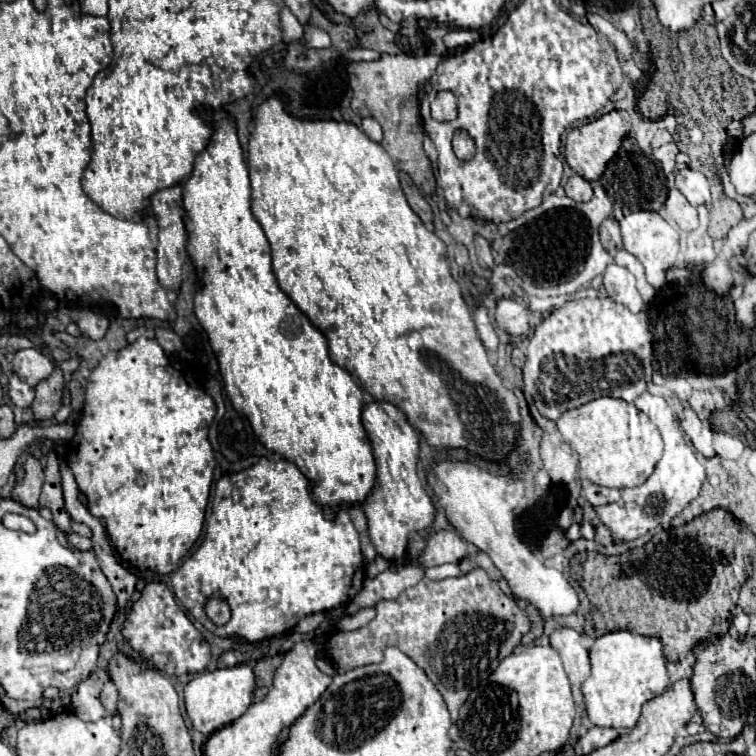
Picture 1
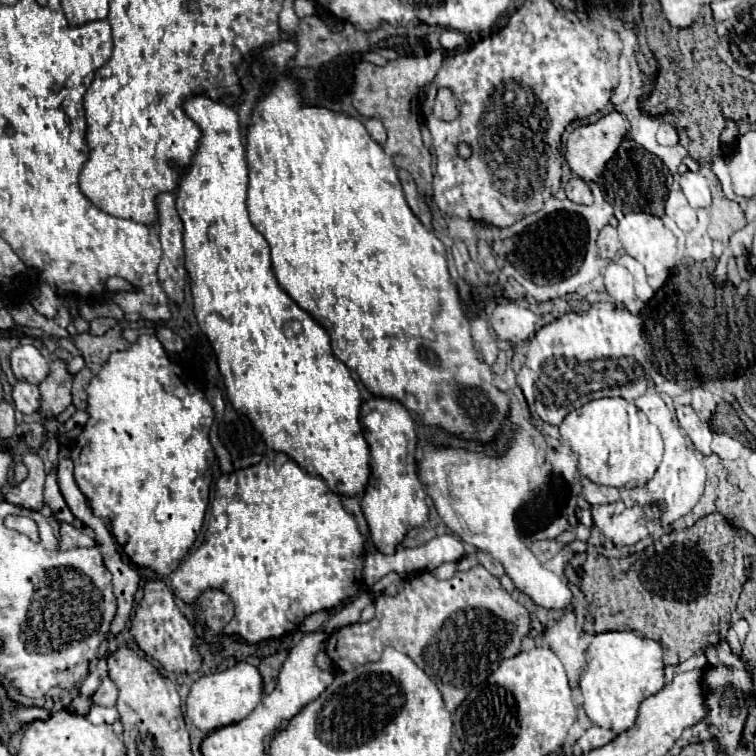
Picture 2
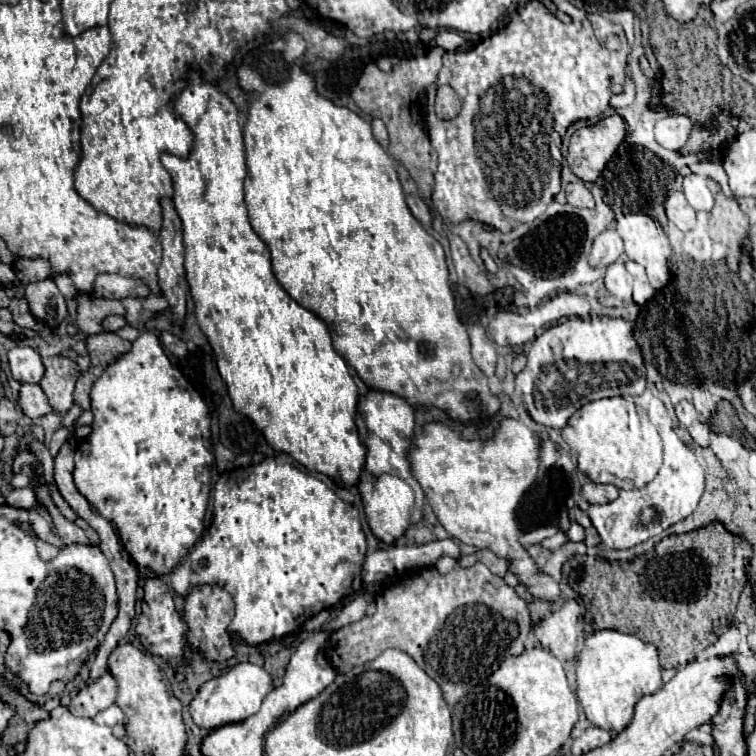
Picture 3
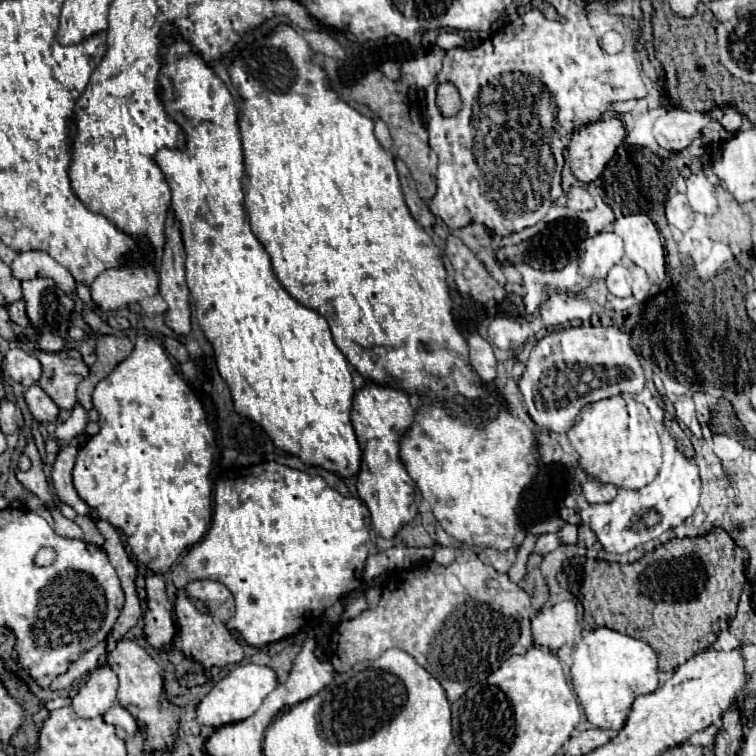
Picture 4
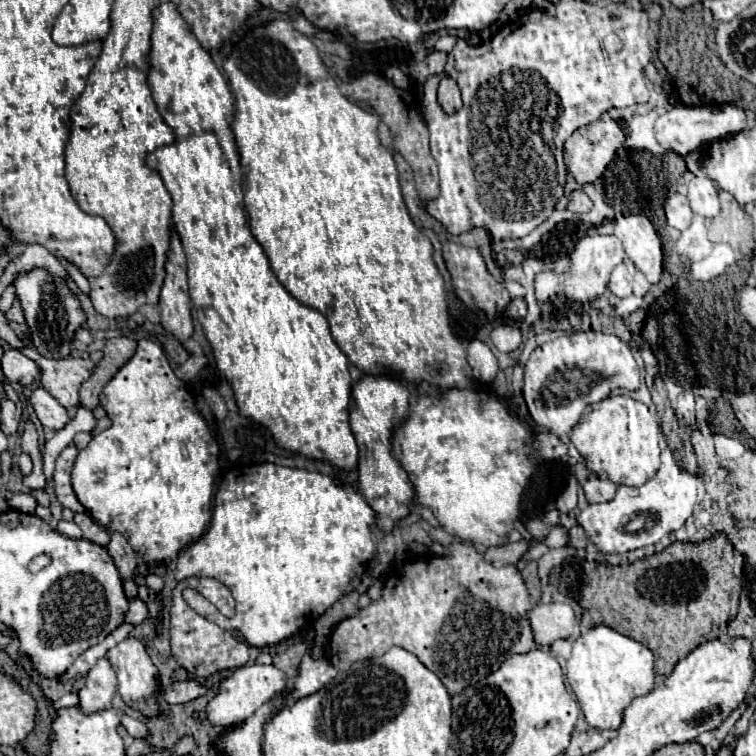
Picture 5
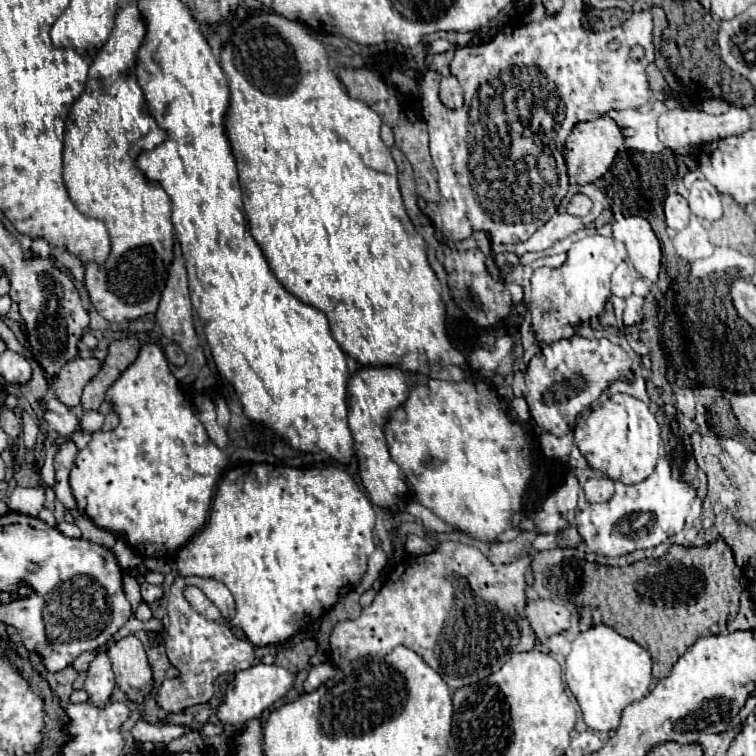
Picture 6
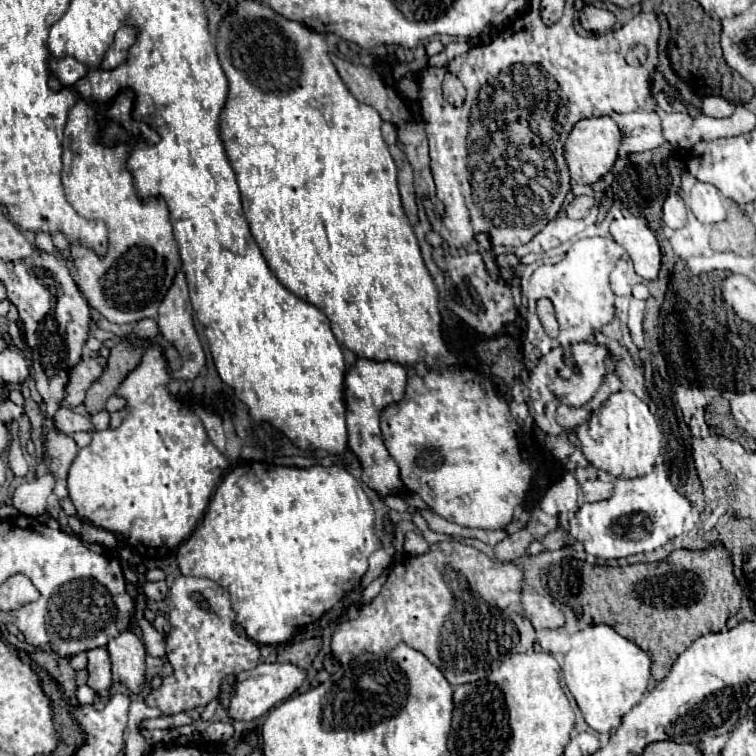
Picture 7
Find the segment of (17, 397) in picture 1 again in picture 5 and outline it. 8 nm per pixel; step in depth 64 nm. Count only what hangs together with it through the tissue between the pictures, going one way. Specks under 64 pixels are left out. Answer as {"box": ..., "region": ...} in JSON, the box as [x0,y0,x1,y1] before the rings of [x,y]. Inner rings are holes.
{"box":[30,388,70,430],"region":[[[34,388],[30,394],[30,402],[44,428],[60,430],[62,426],[68,424],[70,418],[66,414],[66,408],[60,406],[60,402],[56,398],[52,398],[44,388]]]}

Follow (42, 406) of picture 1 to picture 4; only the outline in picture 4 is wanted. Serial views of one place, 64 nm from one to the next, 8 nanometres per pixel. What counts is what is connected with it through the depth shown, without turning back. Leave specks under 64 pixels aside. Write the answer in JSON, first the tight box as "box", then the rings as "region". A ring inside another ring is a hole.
{"box":[34,350,88,410],"region":[[[34,350],[34,356],[42,364],[42,378],[38,382],[42,390],[60,410],[72,410],[76,404],[76,386],[88,376],[88,366],[82,360],[60,354],[44,354],[40,350]]]}

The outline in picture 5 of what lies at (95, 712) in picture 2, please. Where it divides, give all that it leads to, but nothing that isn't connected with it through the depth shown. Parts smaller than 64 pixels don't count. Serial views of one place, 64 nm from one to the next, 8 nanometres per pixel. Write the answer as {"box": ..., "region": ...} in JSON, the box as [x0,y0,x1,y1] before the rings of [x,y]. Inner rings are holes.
{"box":[120,714,148,738],"region":[[[124,714],[124,718],[120,720],[120,724],[128,730],[128,734],[130,734],[132,738],[142,738],[142,736],[146,736],[146,734],[148,734],[146,724],[142,724],[142,722],[134,720],[134,718],[128,718],[126,714]]]}

